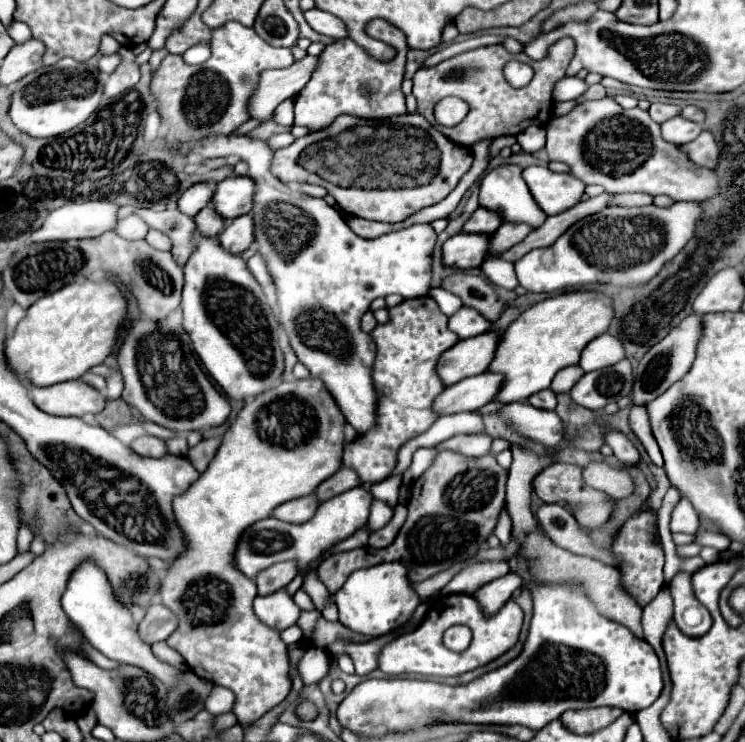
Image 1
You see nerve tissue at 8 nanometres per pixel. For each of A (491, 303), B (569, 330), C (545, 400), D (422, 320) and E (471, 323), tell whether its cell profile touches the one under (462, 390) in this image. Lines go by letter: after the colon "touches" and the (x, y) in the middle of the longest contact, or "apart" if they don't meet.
A: apart
B: touches (500, 383)
C: apart
D: touches (433, 400)
E: apart

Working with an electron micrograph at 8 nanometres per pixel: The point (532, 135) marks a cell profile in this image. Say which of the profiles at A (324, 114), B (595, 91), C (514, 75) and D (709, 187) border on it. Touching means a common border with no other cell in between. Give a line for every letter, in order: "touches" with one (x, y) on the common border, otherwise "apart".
A: apart
B: apart
C: apart
D: touches (546, 135)

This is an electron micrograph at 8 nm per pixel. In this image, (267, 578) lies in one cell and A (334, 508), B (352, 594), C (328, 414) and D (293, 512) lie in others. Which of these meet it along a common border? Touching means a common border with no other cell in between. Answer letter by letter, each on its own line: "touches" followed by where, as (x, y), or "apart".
A: touches (278, 563)
B: apart
C: touches (256, 586)
D: apart

